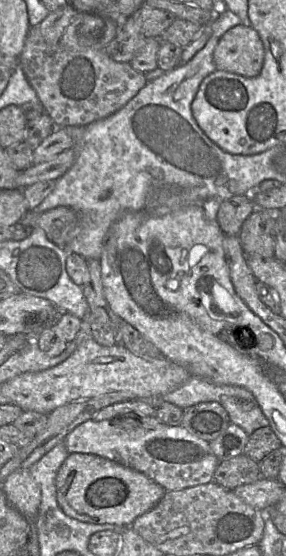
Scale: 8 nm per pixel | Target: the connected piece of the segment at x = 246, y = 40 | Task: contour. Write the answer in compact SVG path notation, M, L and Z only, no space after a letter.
M239 24L220 37L213 61L217 70L252 78L260 74L264 55L264 46L256 30Z

